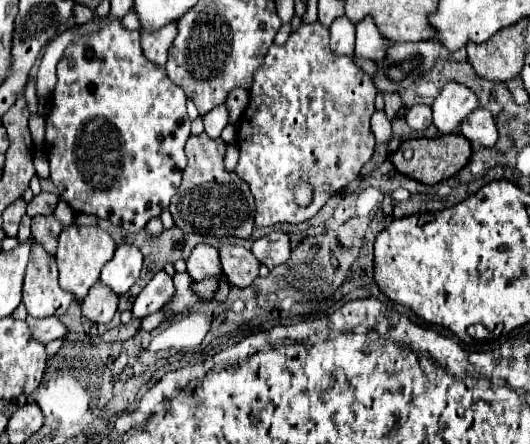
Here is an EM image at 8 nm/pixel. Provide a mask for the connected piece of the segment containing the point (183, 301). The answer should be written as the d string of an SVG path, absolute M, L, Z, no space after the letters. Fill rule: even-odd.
M176 272L174 275L174 283L176 283L176 297L166 305L168 309L172 309L176 315L188 311L188 309L194 309L196 305L204 303L200 297L196 297L192 293L192 279L186 272Z

